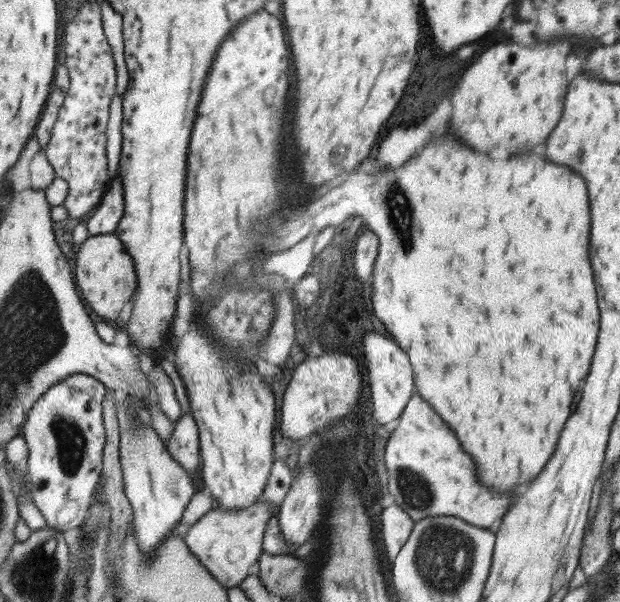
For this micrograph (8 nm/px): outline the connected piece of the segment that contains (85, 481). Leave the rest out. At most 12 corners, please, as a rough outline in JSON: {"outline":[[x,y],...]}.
{"outline":[[51,384],[21,426],[45,527],[78,528],[102,473],[101,394]]}

